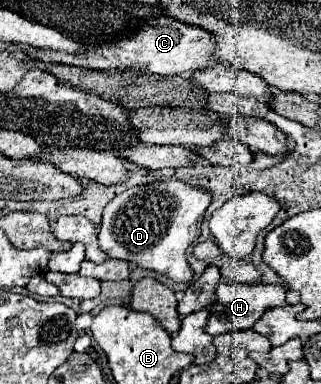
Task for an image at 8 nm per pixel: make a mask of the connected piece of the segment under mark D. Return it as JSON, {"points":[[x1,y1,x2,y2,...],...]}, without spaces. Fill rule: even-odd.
{"points":[[170,179,152,185,138,185,116,195,104,209,98,245,112,259,124,259,136,267,156,271,172,281,186,283,192,269,186,261,186,249,198,239,204,213,210,205,210,193]]}

